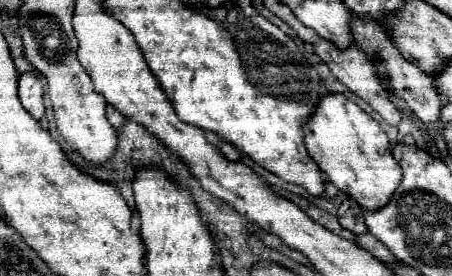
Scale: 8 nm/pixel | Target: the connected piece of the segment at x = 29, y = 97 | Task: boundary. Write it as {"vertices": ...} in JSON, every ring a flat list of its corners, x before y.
{"vertices":[[23,72,19,76,19,100,27,112,33,114,33,118,41,120,45,114,43,104,43,86,35,72]]}

